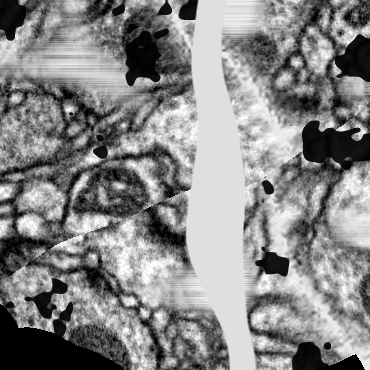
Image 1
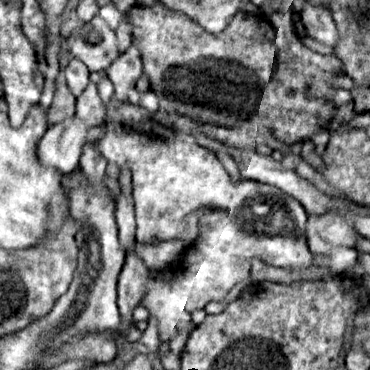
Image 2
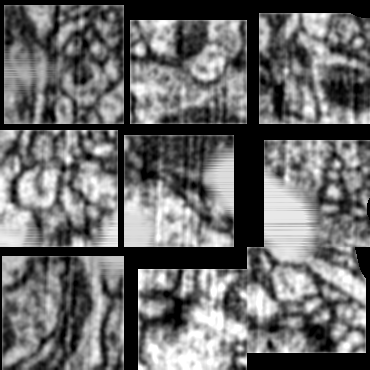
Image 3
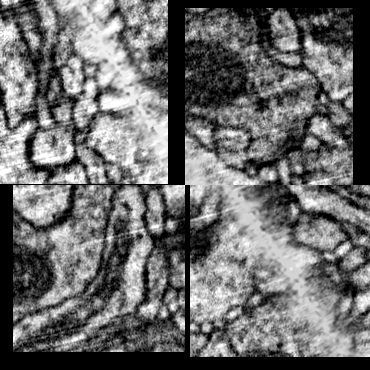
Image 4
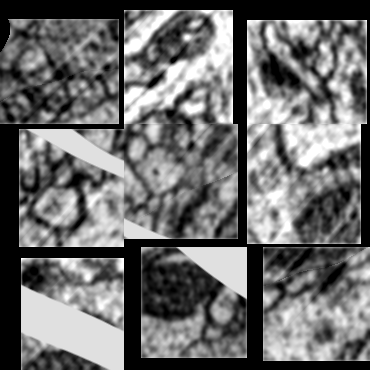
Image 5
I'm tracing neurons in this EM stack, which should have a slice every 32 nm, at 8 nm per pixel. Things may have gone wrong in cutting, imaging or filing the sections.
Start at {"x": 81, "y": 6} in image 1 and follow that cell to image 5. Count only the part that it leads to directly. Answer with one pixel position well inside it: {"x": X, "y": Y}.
{"x": 222, "y": 309}

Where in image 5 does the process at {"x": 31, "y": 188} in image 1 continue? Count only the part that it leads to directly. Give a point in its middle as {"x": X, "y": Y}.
{"x": 134, "y": 70}

